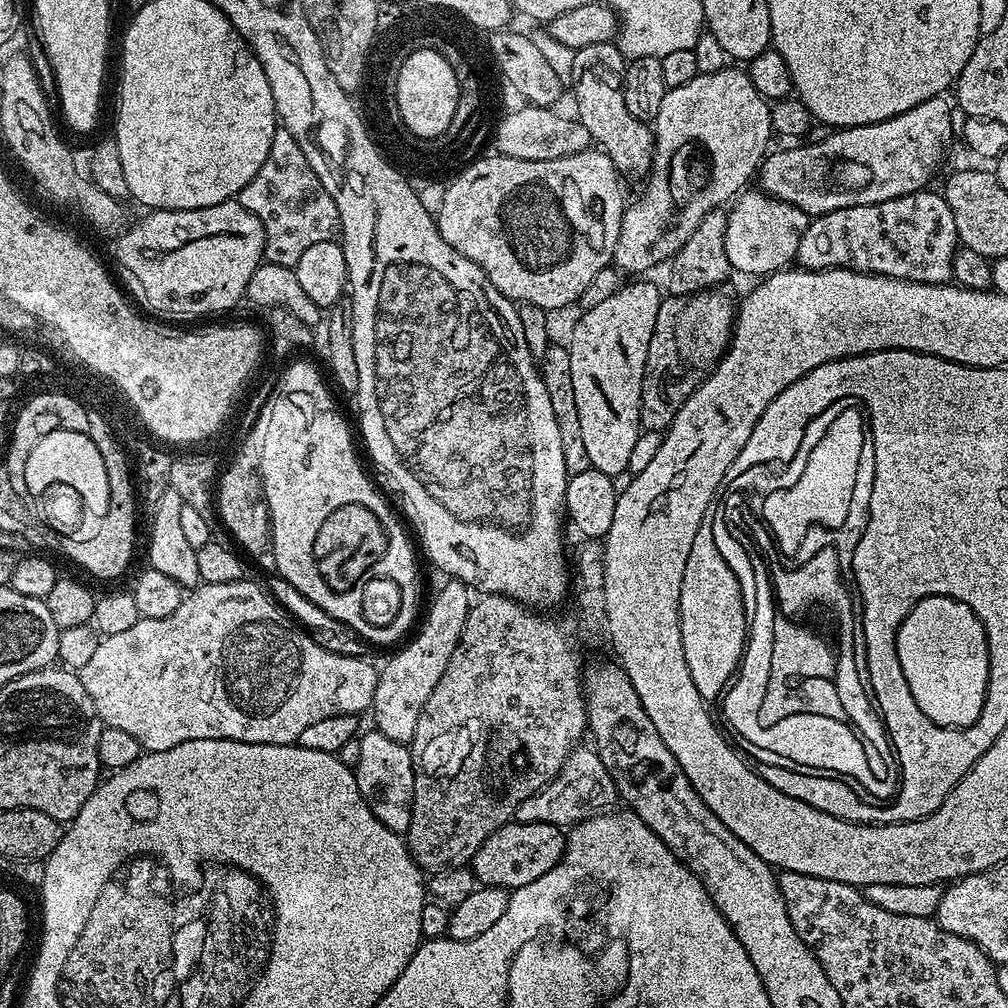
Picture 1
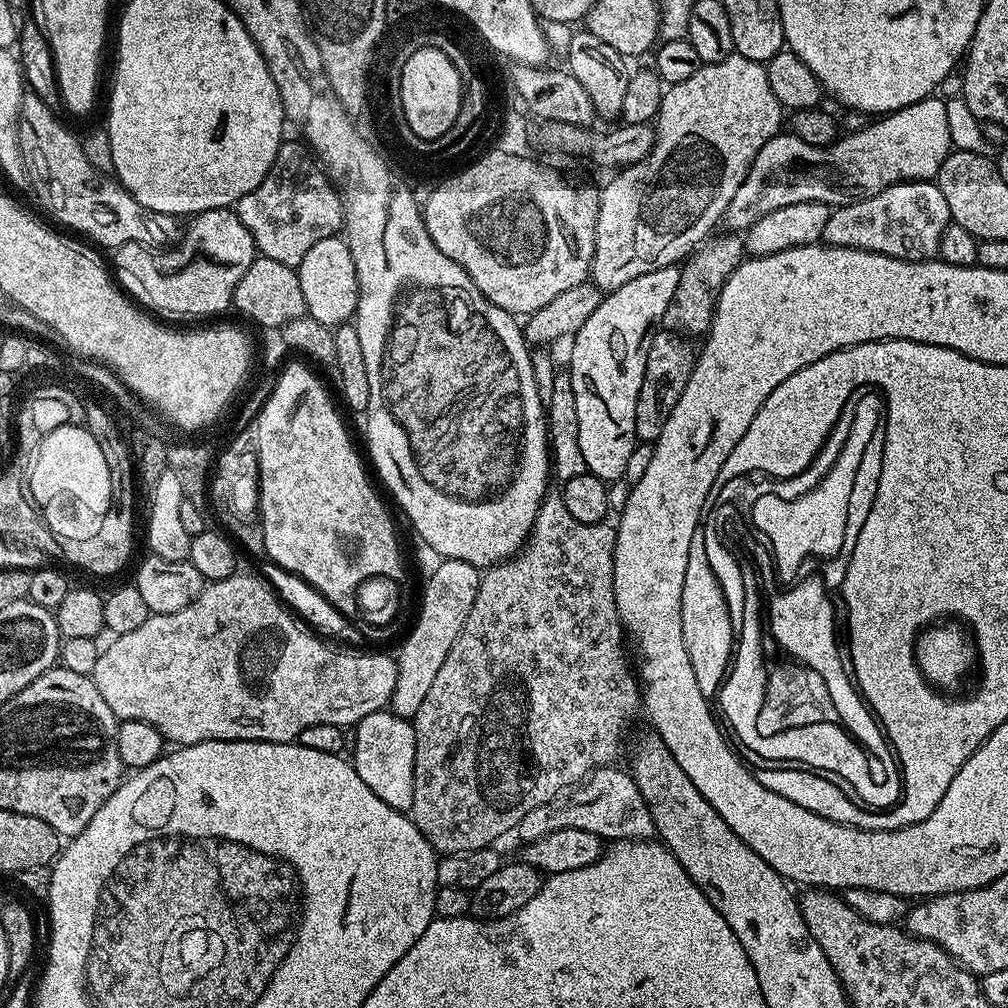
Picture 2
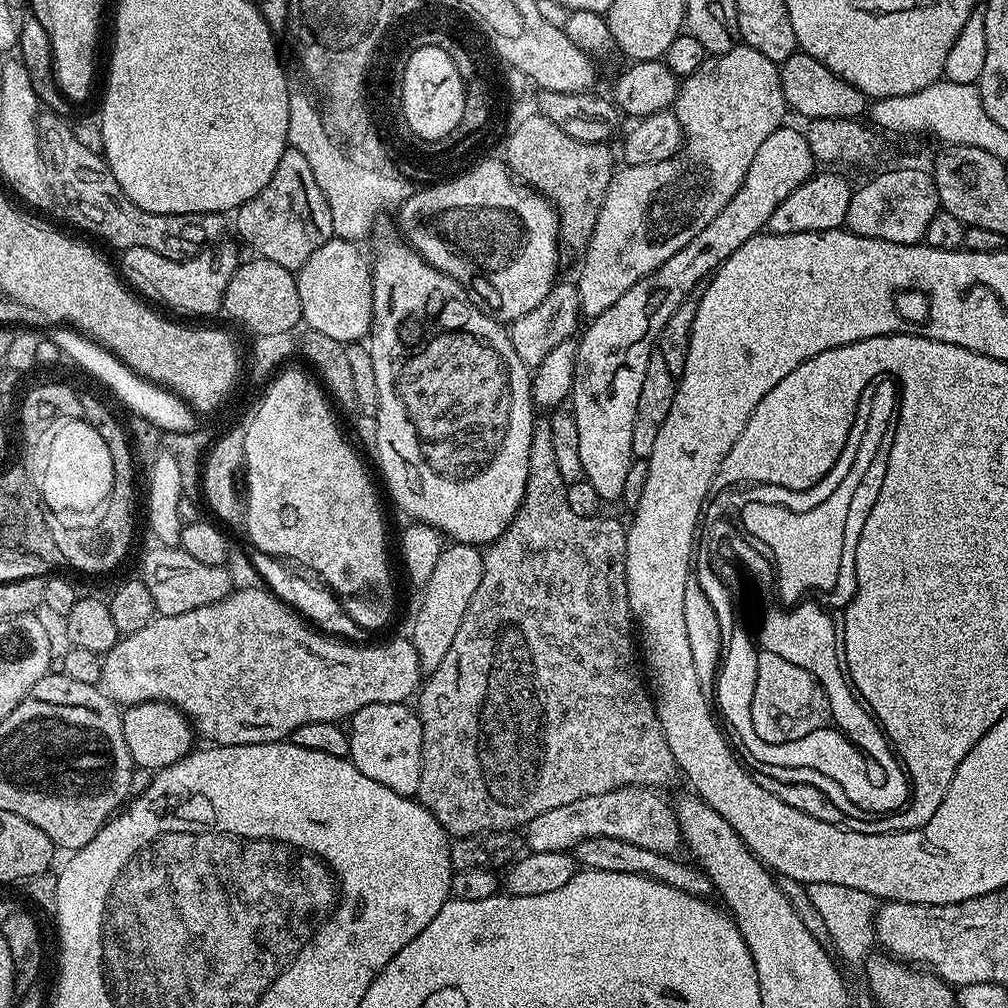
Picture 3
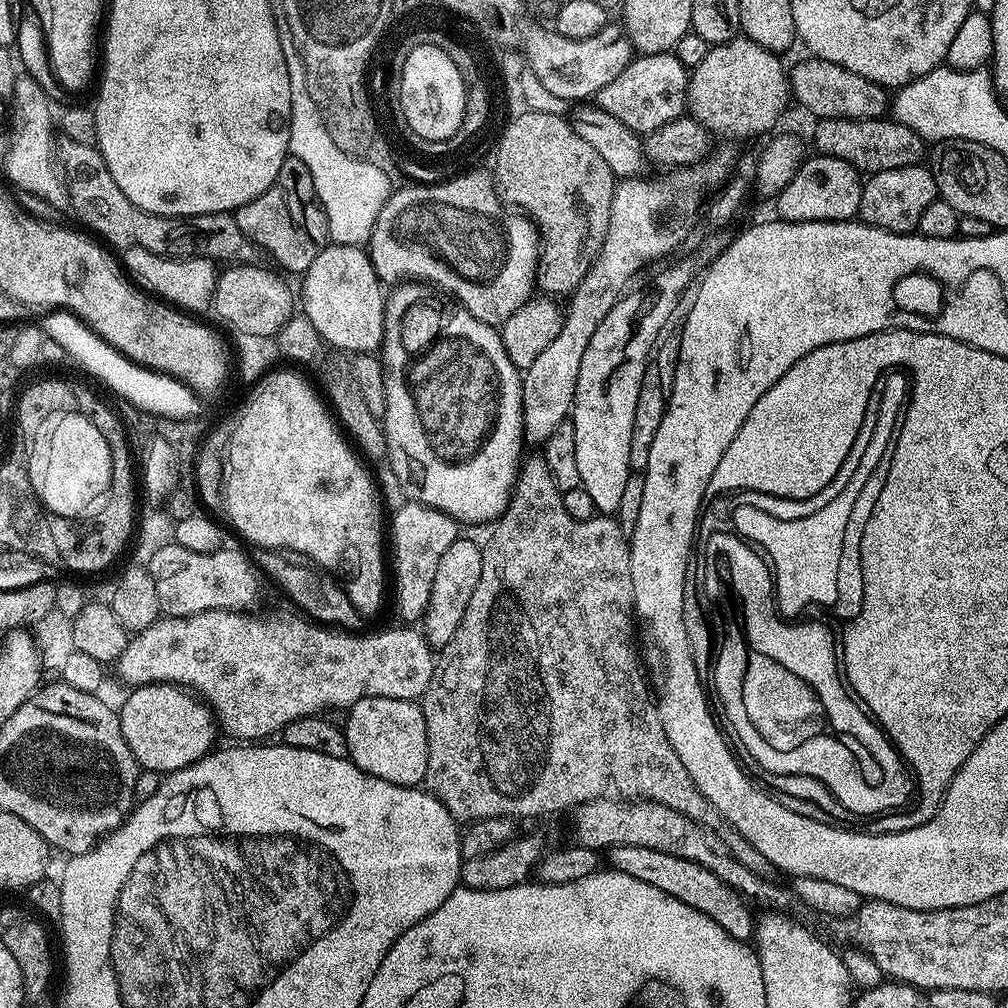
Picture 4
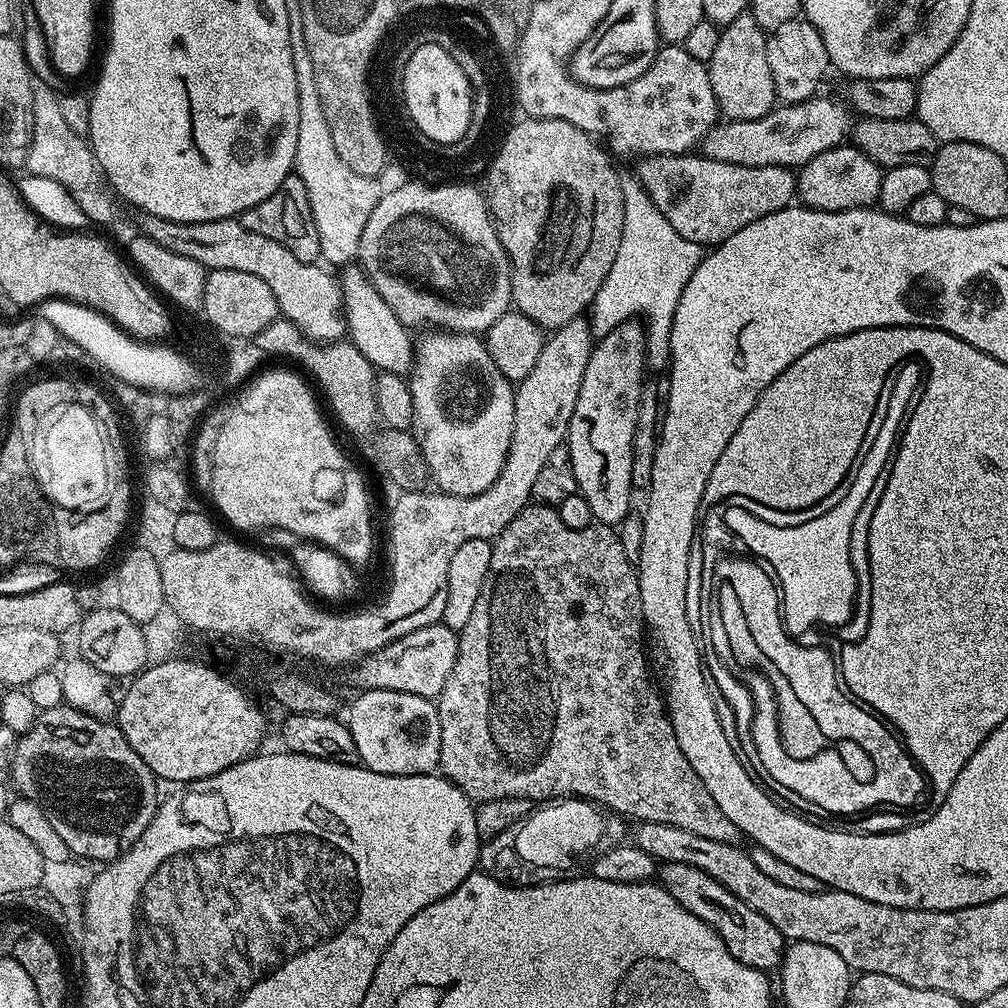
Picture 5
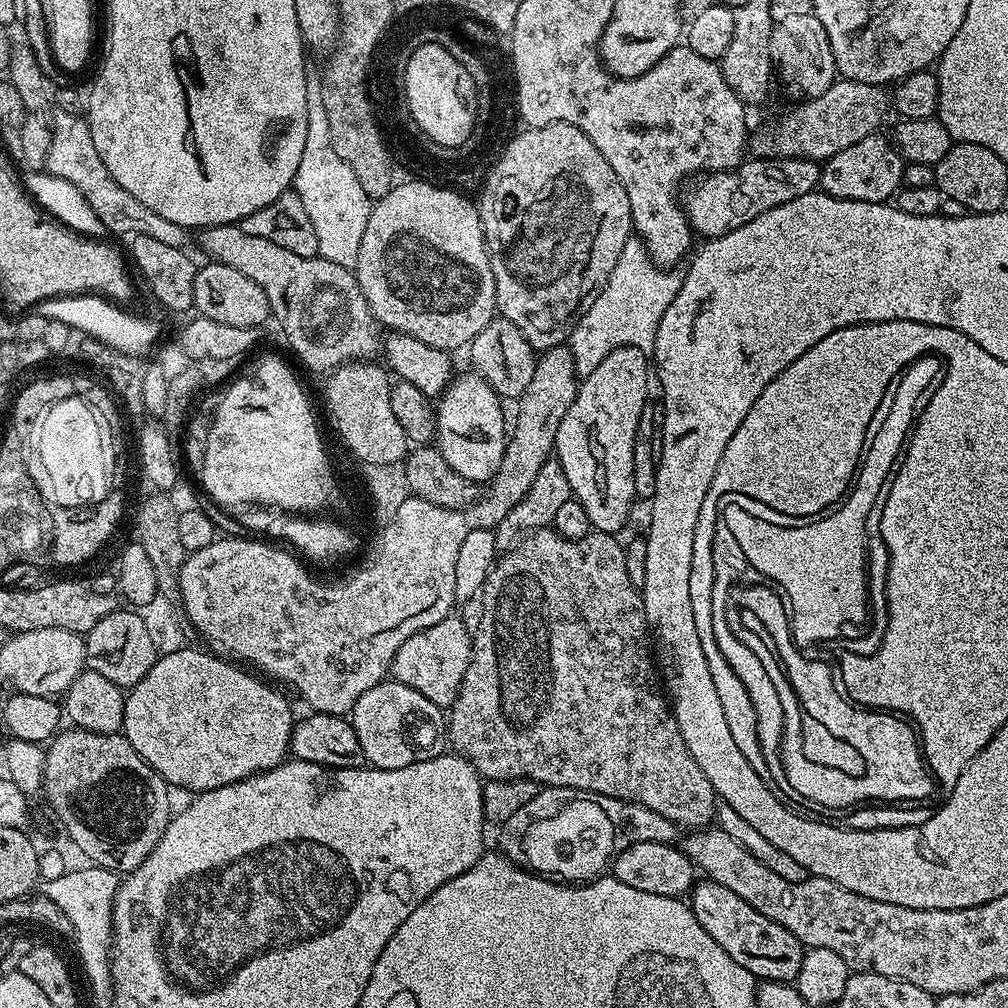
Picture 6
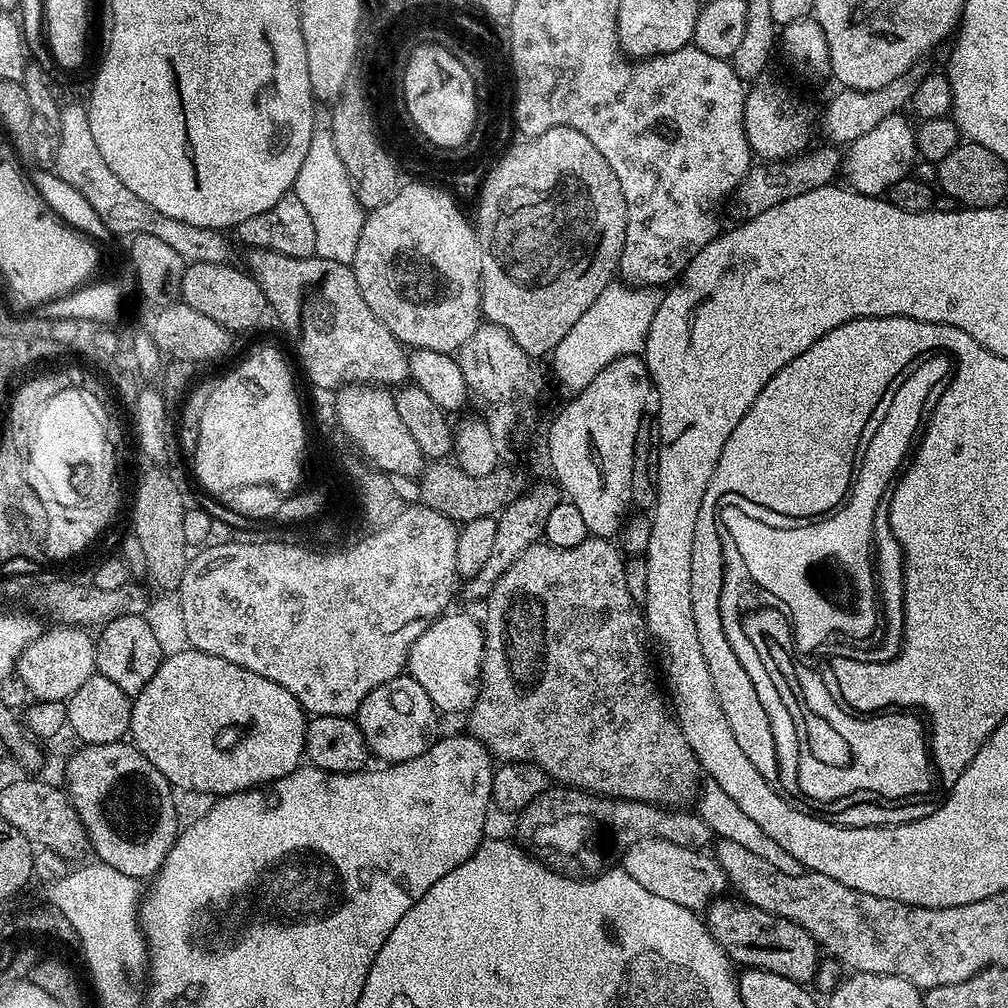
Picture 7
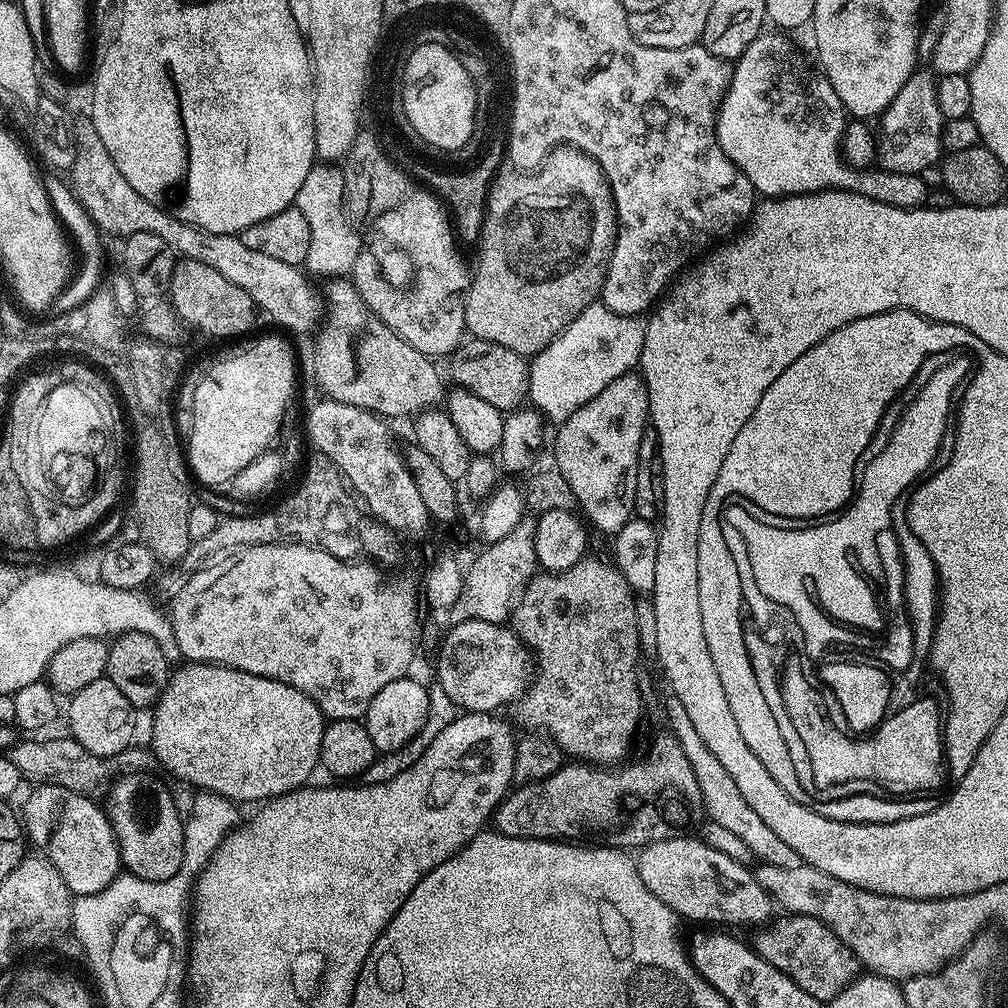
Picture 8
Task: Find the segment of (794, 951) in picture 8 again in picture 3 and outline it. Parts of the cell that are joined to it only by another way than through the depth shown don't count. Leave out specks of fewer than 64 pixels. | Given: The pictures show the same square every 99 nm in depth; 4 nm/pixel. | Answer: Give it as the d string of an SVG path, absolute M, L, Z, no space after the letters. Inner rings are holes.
M599 836L598 838L584 840L576 845L574 855L577 865L583 866L590 872L609 872L610 874L630 874L631 872L638 872L660 880L663 884L674 886L686 894L701 898L711 897L714 892L710 878L704 872L700 871L695 863L687 862L688 864L683 864L682 861L676 860L680 858L677 858L675 855L667 856L666 854L658 854L654 850L642 850L642 846L634 846L634 842L622 842L622 838L606 838L605 836Z

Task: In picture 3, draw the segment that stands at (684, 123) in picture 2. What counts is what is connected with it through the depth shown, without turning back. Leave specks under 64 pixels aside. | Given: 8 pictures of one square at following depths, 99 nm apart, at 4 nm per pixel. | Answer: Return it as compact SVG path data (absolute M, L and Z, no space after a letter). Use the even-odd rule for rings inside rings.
M741 42L734 50L726 50L726 54L708 56L694 74L679 81L674 111L684 130L680 151L666 158L666 162L621 167L621 172L619 169L613 175L606 190L598 222L588 239L588 247L582 252L584 265L580 268L580 280L575 281L580 295L580 310L585 317L595 318L610 310L610 306L614 306L614 302L630 290L630 286L638 283L643 276L650 275L655 268L678 254L678 250L685 248L699 232L706 230L714 214L718 214L718 210L722 210L722 206L726 206L726 202L730 202L742 186L746 170L750 170L754 154L758 154L758 146L762 146L762 142L766 142L766 138L785 123L784 112L787 113L789 107L782 94L779 67L766 58L766 54L758 54L758 50Z

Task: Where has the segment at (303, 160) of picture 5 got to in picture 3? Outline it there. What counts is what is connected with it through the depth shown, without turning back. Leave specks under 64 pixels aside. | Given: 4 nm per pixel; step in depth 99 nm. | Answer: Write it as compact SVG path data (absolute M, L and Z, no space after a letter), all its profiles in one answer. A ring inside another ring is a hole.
M289 91L288 101L290 102L288 147L298 150L298 154L306 154L306 162L310 162L310 170L318 182L318 190L322 190L330 206L333 237L353 242L363 241L362 238L371 230L376 215L390 206L398 208L408 201L415 192L415 183L409 178L394 174L386 176L383 171L356 166L342 148L332 142L326 134L318 110L315 108L315 102L307 91Z

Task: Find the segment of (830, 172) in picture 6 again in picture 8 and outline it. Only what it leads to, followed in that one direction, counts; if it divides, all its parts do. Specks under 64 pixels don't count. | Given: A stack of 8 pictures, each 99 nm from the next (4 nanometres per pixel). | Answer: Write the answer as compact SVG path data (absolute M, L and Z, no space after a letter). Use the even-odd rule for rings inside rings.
M917 70L912 73L887 110L879 117L878 164L883 171L914 176L941 159L946 121L938 110L936 80L922 72Z

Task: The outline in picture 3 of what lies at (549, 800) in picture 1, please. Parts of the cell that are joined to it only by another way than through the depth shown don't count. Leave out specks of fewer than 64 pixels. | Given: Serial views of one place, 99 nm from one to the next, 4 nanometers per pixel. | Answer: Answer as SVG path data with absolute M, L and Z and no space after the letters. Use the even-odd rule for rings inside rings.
M615 788L606 794L570 802L570 806L554 806L554 810L538 814L538 818L524 825L522 840L528 852L567 852L584 840L605 836L671 856L682 848L680 827L673 805L660 796L663 795L651 788Z

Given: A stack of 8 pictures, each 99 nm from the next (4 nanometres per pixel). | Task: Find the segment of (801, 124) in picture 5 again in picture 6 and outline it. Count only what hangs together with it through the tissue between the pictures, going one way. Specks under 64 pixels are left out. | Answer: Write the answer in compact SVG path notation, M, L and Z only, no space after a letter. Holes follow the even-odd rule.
M840 78L830 85L829 89L820 97L805 100L795 106L797 108L793 112L788 112L785 116L778 117L773 124L764 124L757 132L755 129L751 133L750 152L753 157L761 160L775 160L786 156L817 162L829 160L834 154L847 150L849 146L854 146L854 142L862 142L862 138L873 135L879 129L876 127L883 122L888 108L890 112L890 92L887 87L878 84Z

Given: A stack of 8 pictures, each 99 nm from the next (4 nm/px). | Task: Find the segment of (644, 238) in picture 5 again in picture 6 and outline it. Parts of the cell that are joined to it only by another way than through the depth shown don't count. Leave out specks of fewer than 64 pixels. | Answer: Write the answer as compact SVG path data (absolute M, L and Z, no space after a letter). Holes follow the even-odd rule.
M628 240L626 246L622 246L622 254L614 270L610 270L610 278L602 294L598 294L598 298L594 298L594 306L582 314L570 337L577 377L591 374L606 354L619 348L637 348L646 354L651 353L658 334L658 322L662 322L666 306L674 302L674 294L678 294L683 281L683 271L661 268L648 256L641 240Z

